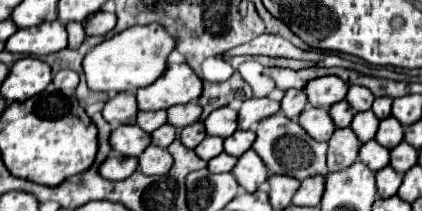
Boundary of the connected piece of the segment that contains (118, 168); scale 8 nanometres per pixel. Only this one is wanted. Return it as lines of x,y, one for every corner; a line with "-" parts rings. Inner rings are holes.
110,156
102,166
100,174
106,180
126,180
130,174
134,174
138,168
138,158
130,156

